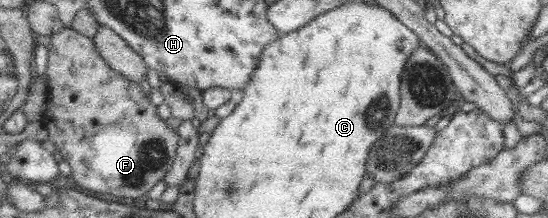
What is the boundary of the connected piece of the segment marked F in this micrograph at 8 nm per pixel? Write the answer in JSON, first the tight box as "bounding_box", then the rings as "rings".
{"bounding_box":[42,28,182,199],"rings":[[[71,28],[54,33],[51,38],[46,70],[50,98],[42,122],[55,149],[72,168],[76,186],[124,199],[144,197],[170,173],[182,137],[159,118],[157,106],[143,94],[139,82],[131,81],[110,66],[93,39]]]}

